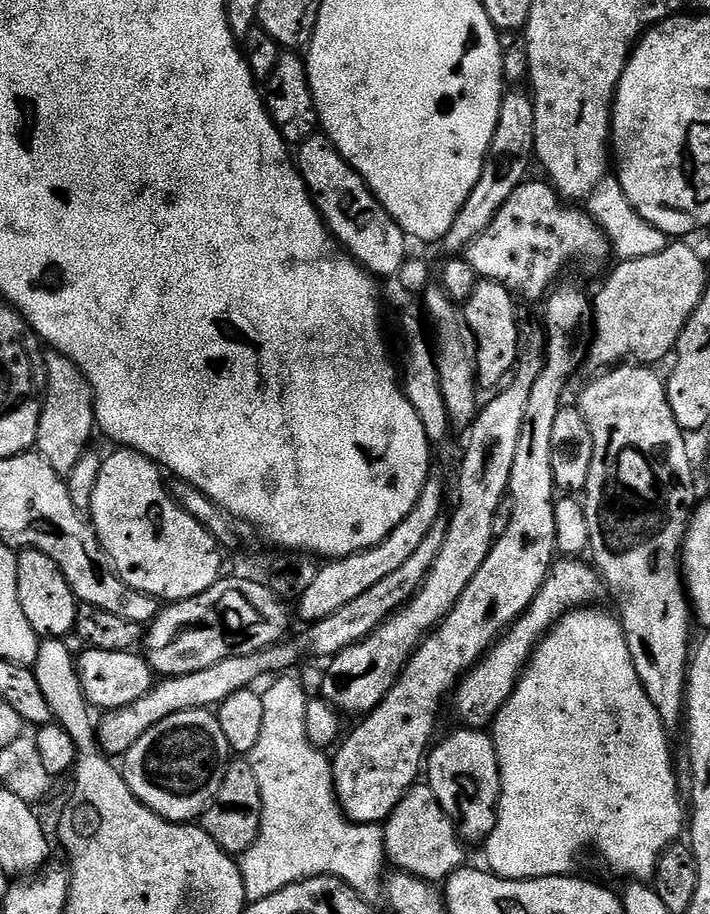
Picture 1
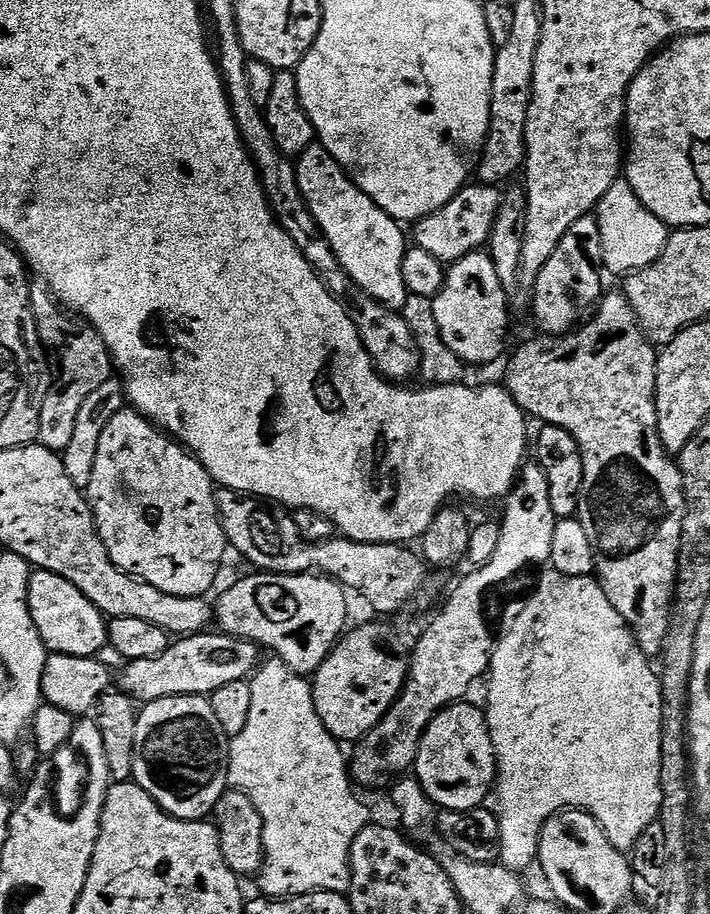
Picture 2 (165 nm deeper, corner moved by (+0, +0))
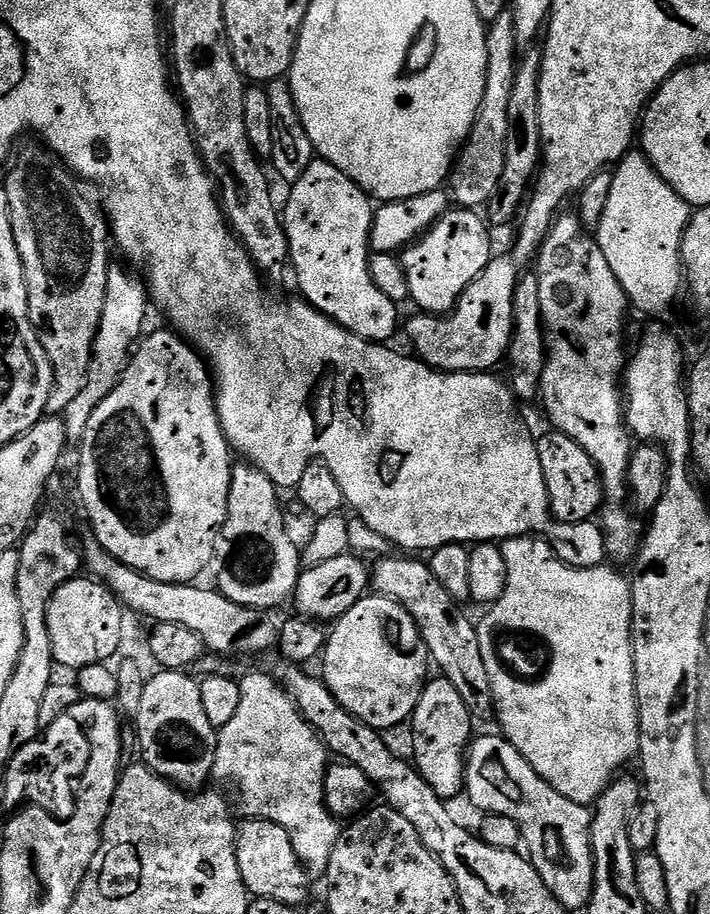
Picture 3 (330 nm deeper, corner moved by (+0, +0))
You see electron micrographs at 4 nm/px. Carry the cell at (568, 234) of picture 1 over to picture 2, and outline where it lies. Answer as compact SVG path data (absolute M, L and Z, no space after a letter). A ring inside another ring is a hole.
M479 182L469 183L461 192L454 194L454 198L450 198L450 202L442 206L442 210L434 210L434 214L415 221L415 247L434 254L434 258L438 258L445 266L451 266L466 254L481 251L488 243L488 235L492 233L501 199L499 187Z

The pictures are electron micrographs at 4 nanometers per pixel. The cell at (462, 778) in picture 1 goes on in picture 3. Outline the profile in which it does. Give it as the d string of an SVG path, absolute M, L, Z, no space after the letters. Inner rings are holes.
M437 675L425 683L410 721L411 759L420 776L430 782L430 790L434 790L434 794L438 794L445 802L452 802L459 792L461 795L465 791L466 757L474 739L472 724L474 725L472 711L468 709L466 702L462 702L457 688L445 676Z

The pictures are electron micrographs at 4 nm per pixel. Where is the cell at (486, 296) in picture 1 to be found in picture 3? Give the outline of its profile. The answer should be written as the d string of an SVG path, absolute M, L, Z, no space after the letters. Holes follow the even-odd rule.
M450 210L436 223L431 230L425 232L415 244L403 249L402 259L406 278L410 282L410 300L417 304L419 311L434 316L444 316L455 308L460 300L460 295L486 270L486 266L492 261L494 249L492 249L492 236L488 233L489 225L485 217L476 210Z

